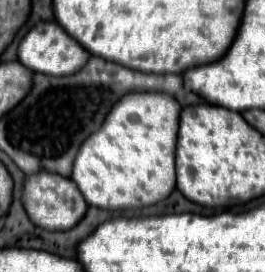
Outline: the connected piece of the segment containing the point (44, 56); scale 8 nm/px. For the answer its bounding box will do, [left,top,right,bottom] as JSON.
[19,23,91,75]

